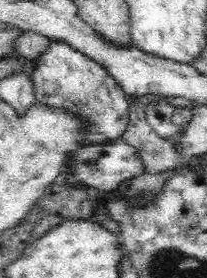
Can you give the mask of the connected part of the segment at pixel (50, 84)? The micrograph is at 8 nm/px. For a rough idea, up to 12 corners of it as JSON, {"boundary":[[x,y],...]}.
{"boundary":[[51,39],[34,94],[89,118],[85,145],[117,139],[130,102],[97,60]]}

